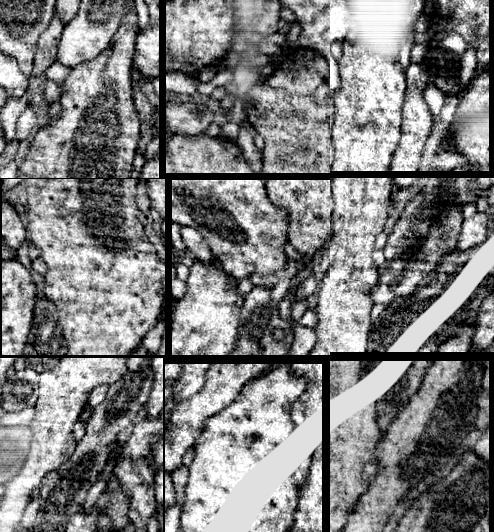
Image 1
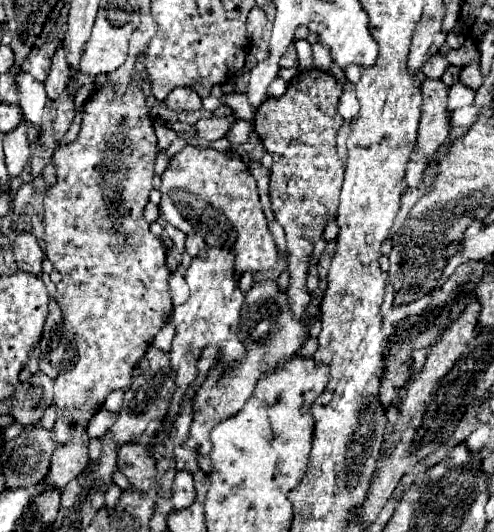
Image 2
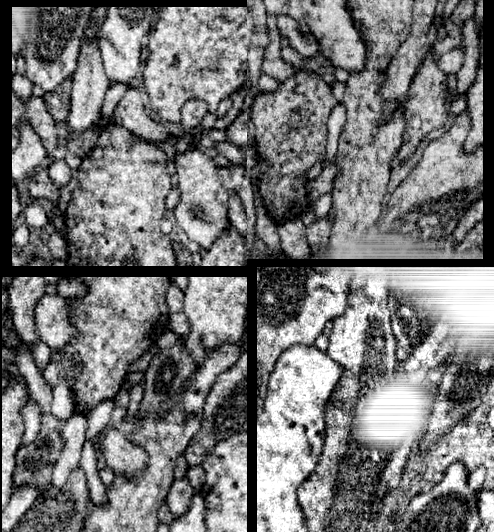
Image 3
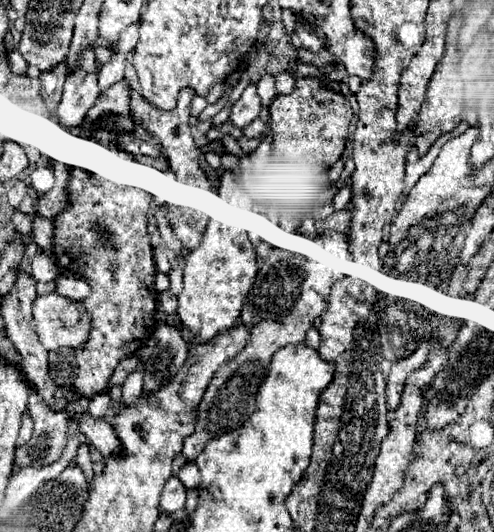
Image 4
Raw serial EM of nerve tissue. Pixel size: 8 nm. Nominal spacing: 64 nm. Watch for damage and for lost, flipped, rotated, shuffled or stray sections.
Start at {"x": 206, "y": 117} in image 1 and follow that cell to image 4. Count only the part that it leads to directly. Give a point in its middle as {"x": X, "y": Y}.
{"x": 248, "y": 109}

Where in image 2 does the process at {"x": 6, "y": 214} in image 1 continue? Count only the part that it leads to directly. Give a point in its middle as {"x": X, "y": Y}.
{"x": 28, "y": 255}

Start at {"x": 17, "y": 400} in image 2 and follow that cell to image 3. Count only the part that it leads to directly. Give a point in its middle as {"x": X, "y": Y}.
{"x": 31, "y": 414}

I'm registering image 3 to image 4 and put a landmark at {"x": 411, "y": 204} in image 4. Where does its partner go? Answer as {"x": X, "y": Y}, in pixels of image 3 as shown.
{"x": 396, "y": 205}

